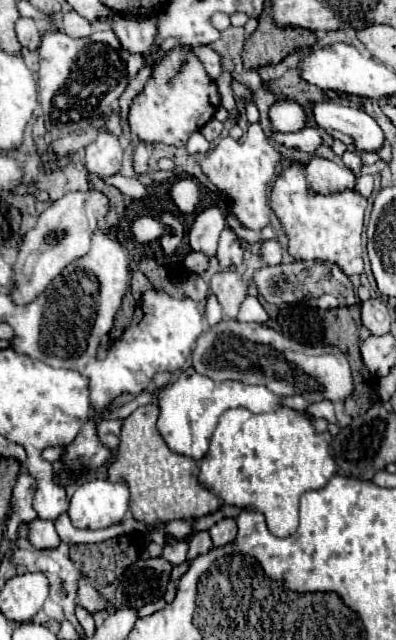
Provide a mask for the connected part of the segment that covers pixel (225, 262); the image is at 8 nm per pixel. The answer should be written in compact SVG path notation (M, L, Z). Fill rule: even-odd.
M224 228L220 234L220 244L218 244L218 260L222 268L232 268L242 262L244 248L232 228Z

